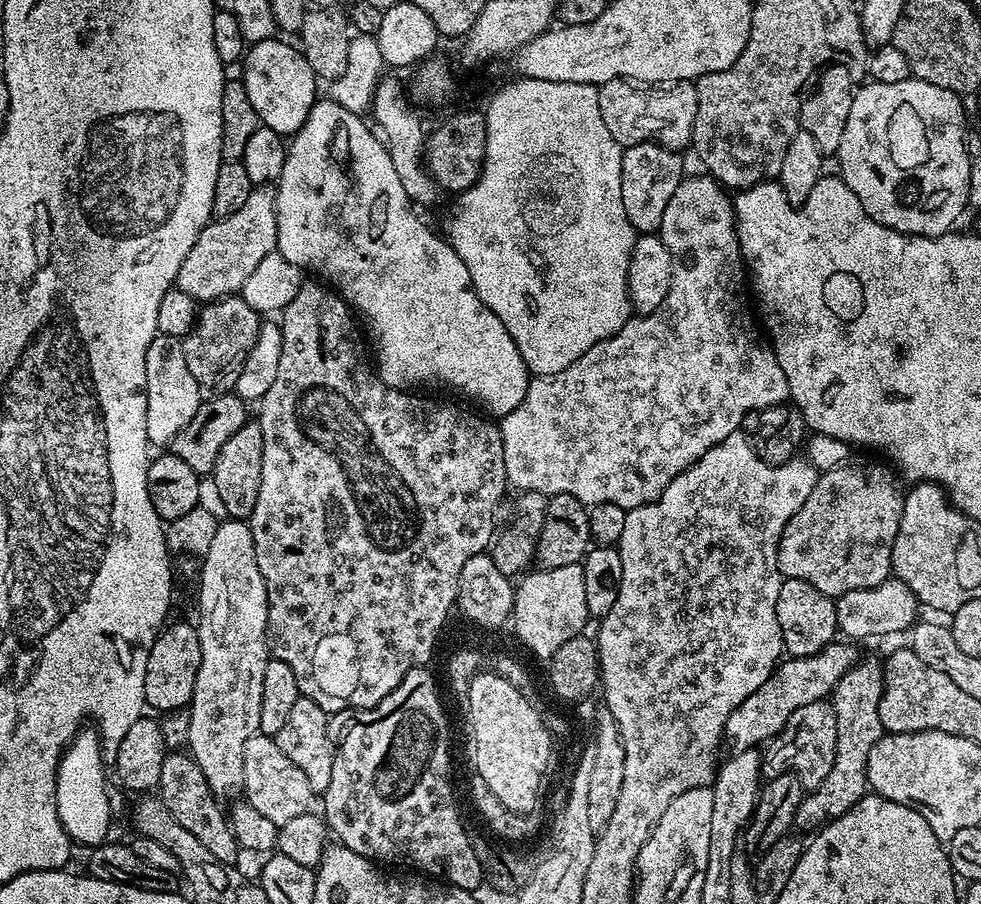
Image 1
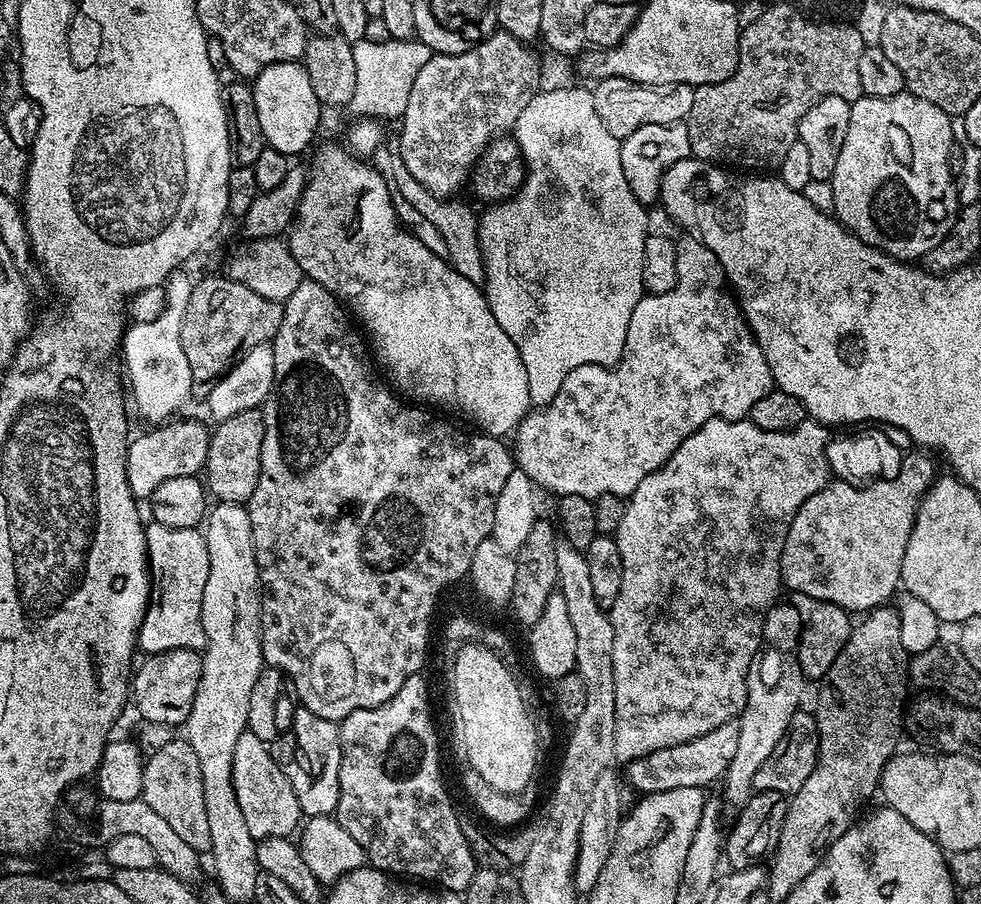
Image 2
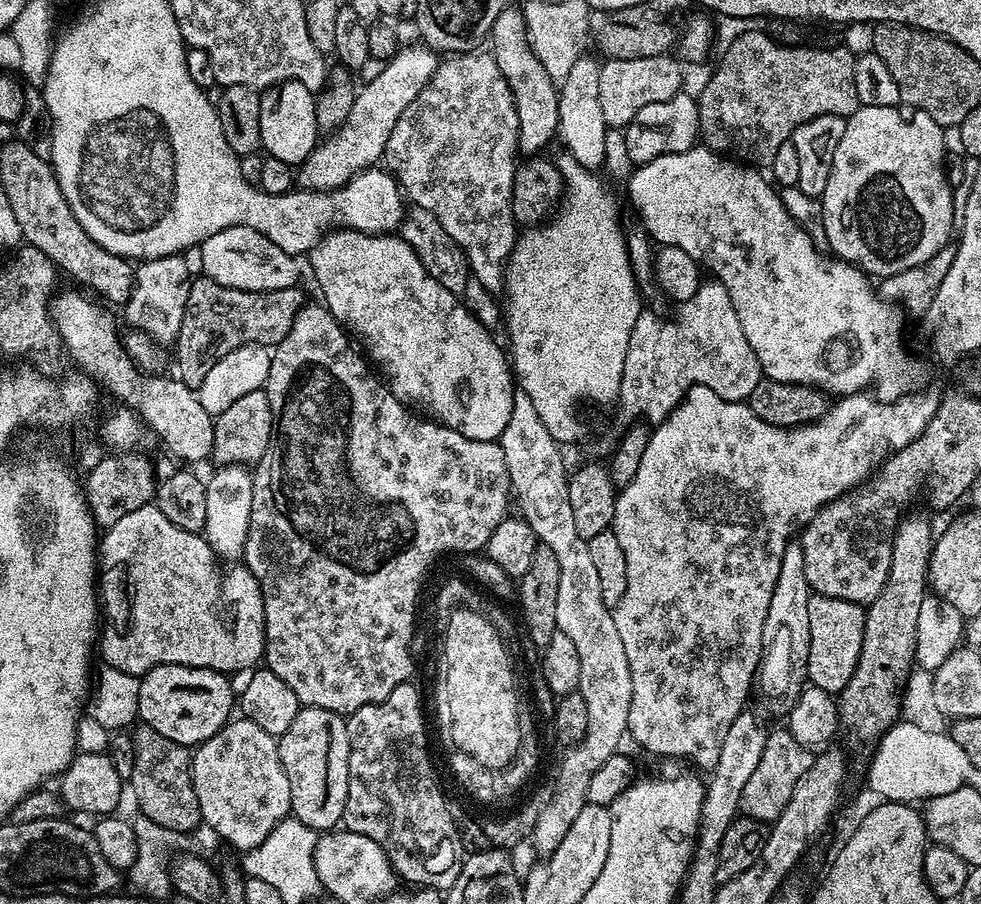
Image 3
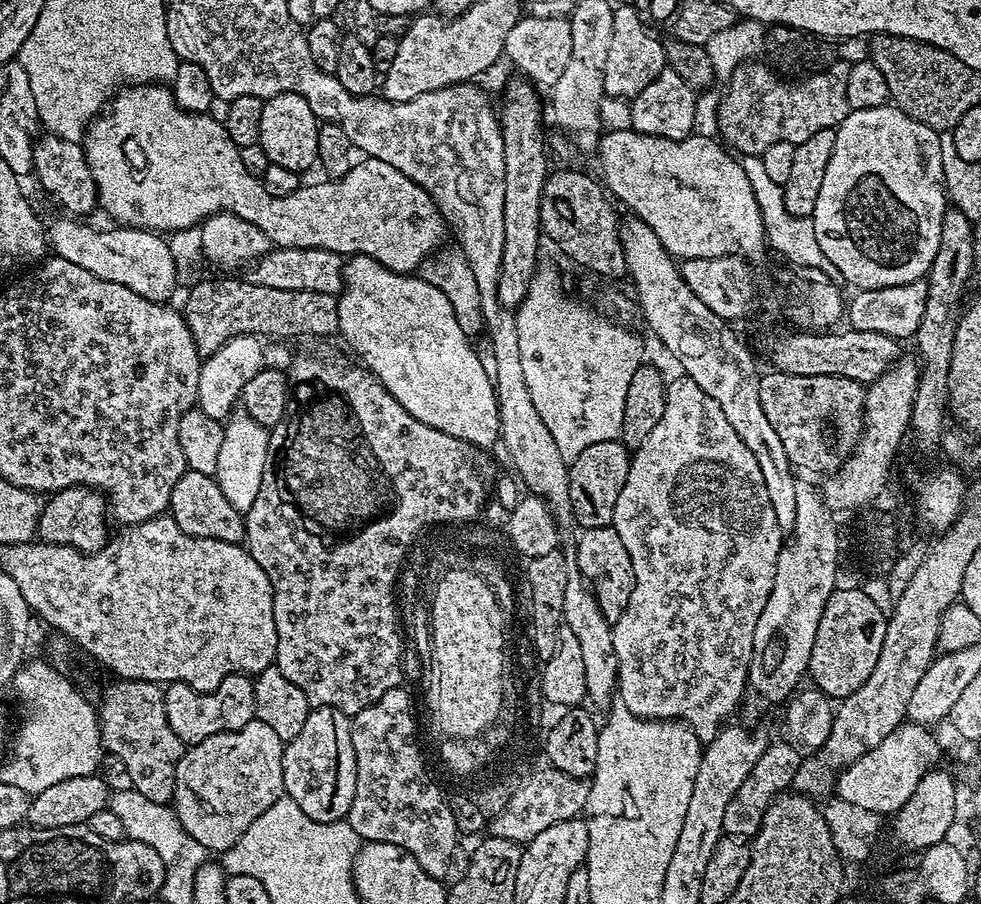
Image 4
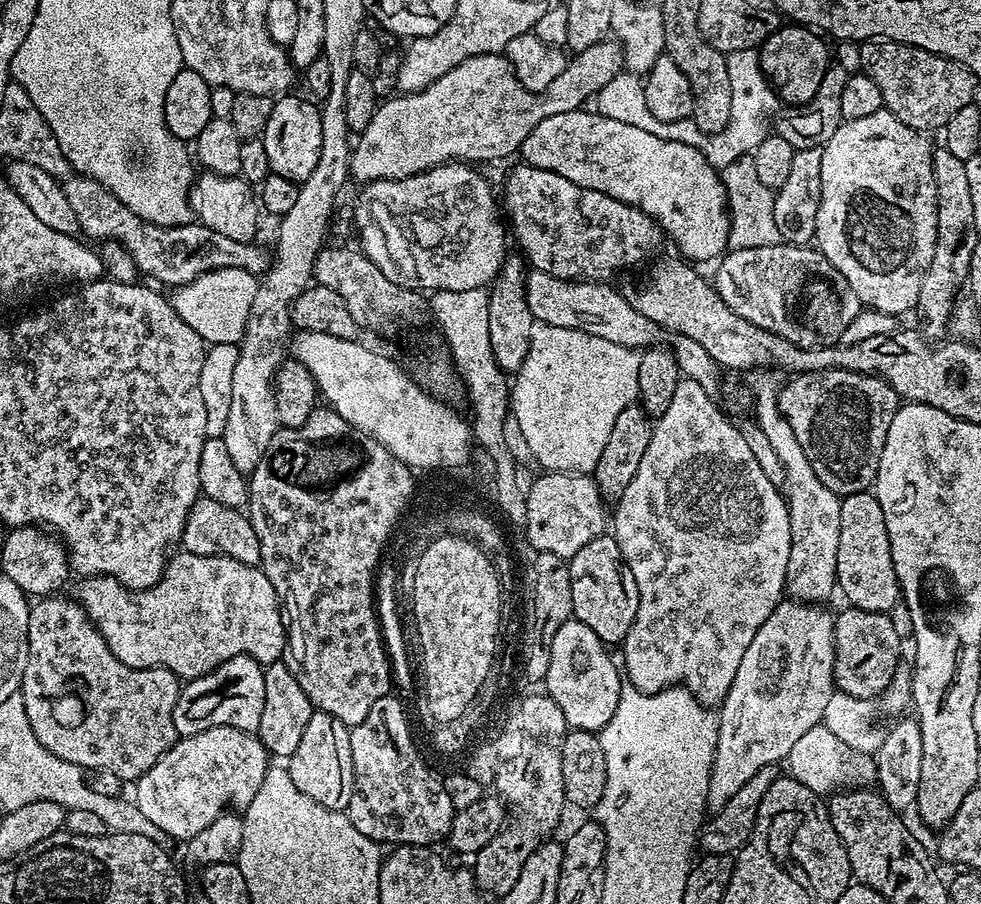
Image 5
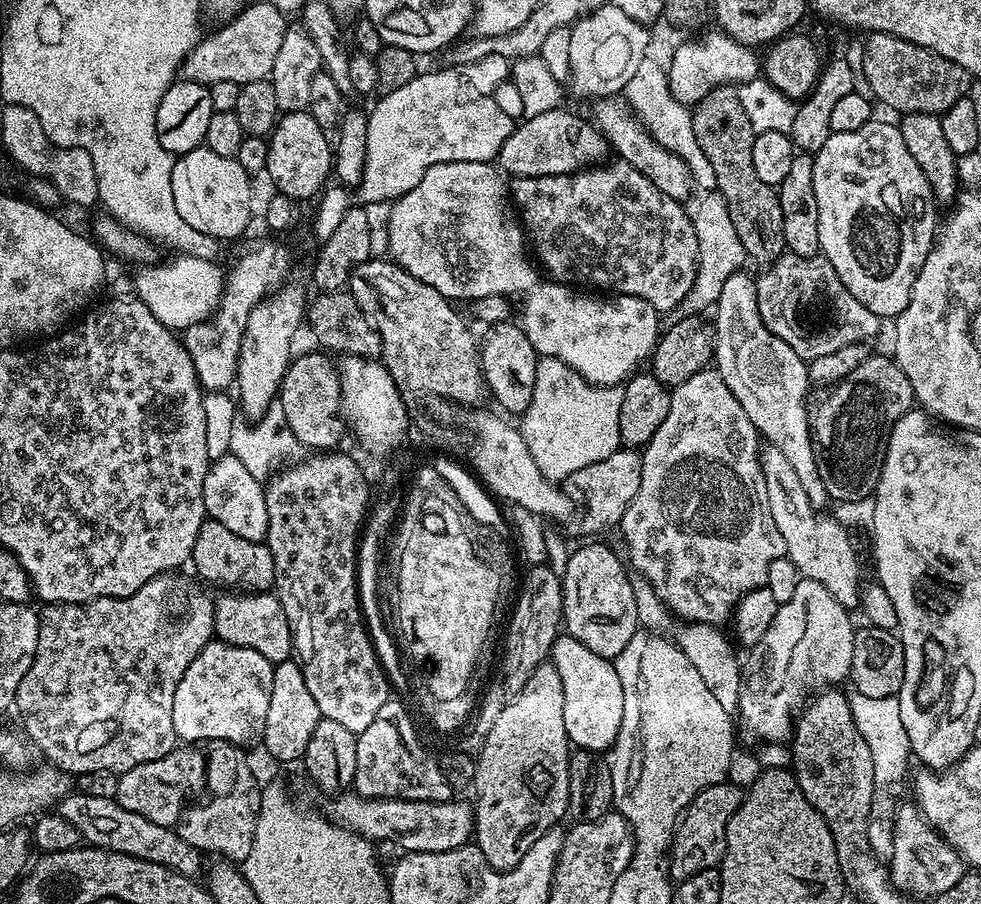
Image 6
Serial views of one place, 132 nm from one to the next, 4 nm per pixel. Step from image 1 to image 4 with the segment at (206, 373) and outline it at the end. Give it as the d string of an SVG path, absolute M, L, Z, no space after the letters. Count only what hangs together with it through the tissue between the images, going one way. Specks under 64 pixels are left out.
M247 279L204 280L192 288L188 301L182 307L184 320L194 334L194 346L201 358L214 354L235 336L277 336L288 340L291 336L333 336L340 331L338 326L338 299L330 294L318 294L314 290L274 290L274 286L249 284Z

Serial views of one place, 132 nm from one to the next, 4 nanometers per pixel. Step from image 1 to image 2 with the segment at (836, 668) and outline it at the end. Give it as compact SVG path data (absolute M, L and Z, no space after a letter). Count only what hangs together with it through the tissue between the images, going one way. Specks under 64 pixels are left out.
M731 720L726 722L722 726L718 726L718 730L710 730L710 734L702 734L702 738L694 738L690 742L682 742L678 746L666 746L666 750L654 750L650 754L638 758L637 760L627 761L626 768L628 768L628 780L626 776L626 784L632 788L637 788L637 793L647 794L650 792L665 792L666 790L683 790L685 786L690 786L691 788L702 788L705 790L711 789L710 786L712 783L719 781L723 777L724 772L730 766L730 762L734 758L734 753L738 751L738 730L740 729L739 723L736 720Z

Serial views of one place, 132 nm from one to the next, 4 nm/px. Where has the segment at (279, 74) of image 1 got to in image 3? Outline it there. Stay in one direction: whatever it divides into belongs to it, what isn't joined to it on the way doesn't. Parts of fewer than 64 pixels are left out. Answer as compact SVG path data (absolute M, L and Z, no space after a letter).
M287 80L281 84L273 84L260 92L260 113L258 126L262 126L261 149L274 158L282 158L282 162L299 166L304 159L315 150L318 143L316 126L317 97L302 82Z

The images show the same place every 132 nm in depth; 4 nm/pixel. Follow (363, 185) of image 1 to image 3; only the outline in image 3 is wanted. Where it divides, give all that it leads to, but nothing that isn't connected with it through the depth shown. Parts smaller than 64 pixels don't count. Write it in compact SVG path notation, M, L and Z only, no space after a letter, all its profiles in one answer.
M333 230L323 240L319 240L310 253L310 259L312 259L312 276L316 279L321 294L324 295L322 297L324 307L330 310L333 318L339 324L343 324L353 337L360 336L361 342L368 347L367 359L382 373L383 379L392 393L406 405L421 404L425 408L425 410L423 409L425 413L431 414L439 423L445 424L448 428L458 430L458 434L466 434L466 438L499 441L502 430L506 430L506 422L510 422L510 410L514 410L514 394L518 391L517 385L514 383L513 365L510 363L505 349L504 352L500 349L500 344L496 341L499 339L484 329L482 322L468 309L468 305L459 295L452 293L430 276L426 267L419 261L418 254L399 234L371 236L365 232Z

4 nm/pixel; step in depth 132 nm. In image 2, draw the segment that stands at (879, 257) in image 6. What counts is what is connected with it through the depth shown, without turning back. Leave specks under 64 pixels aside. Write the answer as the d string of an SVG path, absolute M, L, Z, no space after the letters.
M905 90L894 94L890 98L874 98L861 95L859 100L851 101L850 126L846 130L846 142L842 142L842 154L838 154L838 166L834 166L831 183L833 188L834 215L848 231L852 232L862 242L874 246L879 252L893 256L895 260L916 262L927 252L934 250L942 242L942 238L956 221L958 203L956 204L956 184L952 181L952 145L954 139L951 134L952 117L943 112L934 102L926 102L926 98L918 98Z

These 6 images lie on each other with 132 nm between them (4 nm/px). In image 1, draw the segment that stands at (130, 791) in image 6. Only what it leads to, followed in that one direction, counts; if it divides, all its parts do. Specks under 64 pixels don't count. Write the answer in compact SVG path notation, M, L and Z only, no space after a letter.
M257 734L246 742L243 792L243 799L254 806L262 818L270 818L270 822L278 826L290 822L290 818L298 818L298 814L306 814L313 807L314 793L306 774L302 774L302 770L298 770L286 754L282 754L275 739L270 736Z

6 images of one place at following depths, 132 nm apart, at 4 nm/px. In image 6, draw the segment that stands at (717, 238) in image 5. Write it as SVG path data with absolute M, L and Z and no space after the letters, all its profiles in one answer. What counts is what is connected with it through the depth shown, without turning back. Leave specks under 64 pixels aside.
M561 106L546 114L527 117L513 127L498 157L499 167L509 177L565 176L599 165L605 159L603 156L609 154L610 147L603 133L591 119L583 120L566 109Z

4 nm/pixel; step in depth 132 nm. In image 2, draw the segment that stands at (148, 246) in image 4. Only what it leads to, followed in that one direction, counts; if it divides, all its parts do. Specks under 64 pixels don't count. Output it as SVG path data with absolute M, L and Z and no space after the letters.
M177 270L168 277L163 285L166 294L166 306L158 318L145 324L129 323L124 329L122 356L128 367L128 376L132 379L132 388L140 400L148 403L148 408L160 418L172 418L176 412L192 396L192 379L190 365L186 362L186 353L182 350L180 331L182 330L182 314L186 310L186 302L190 302L193 277L188 277L184 270Z

